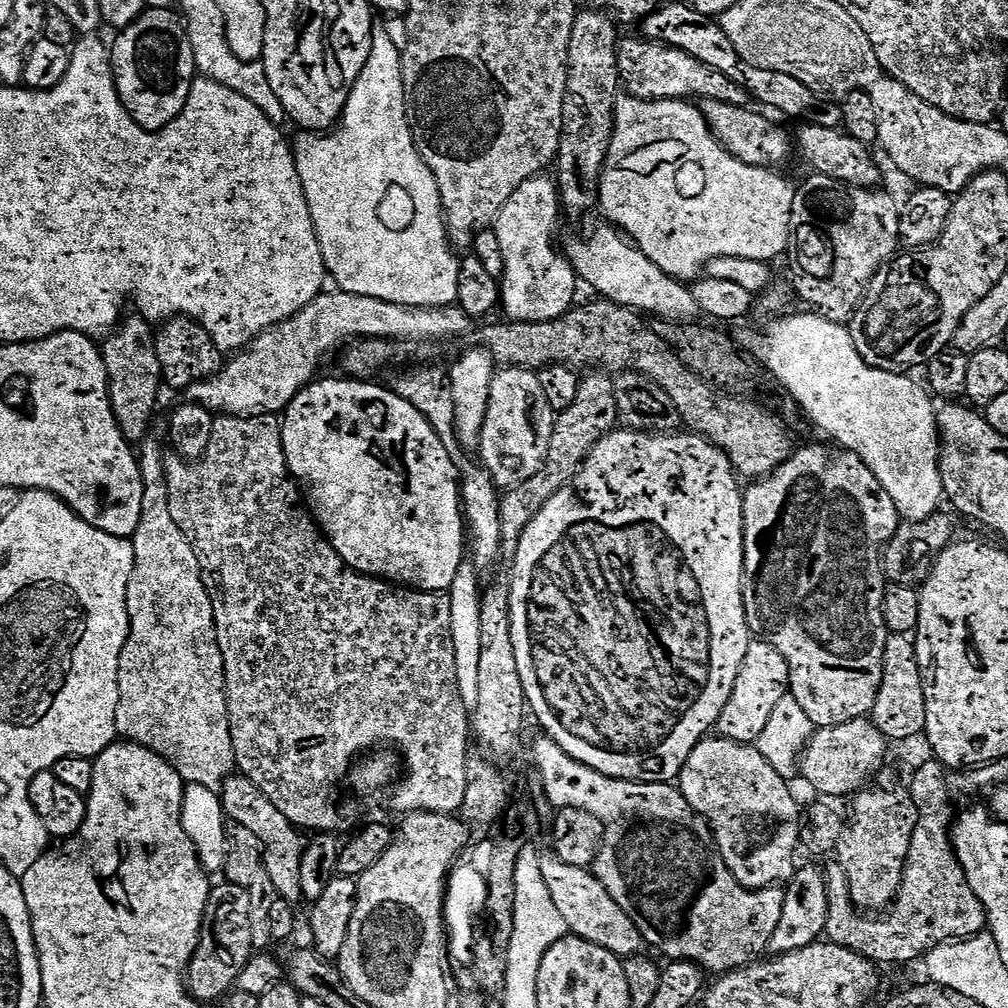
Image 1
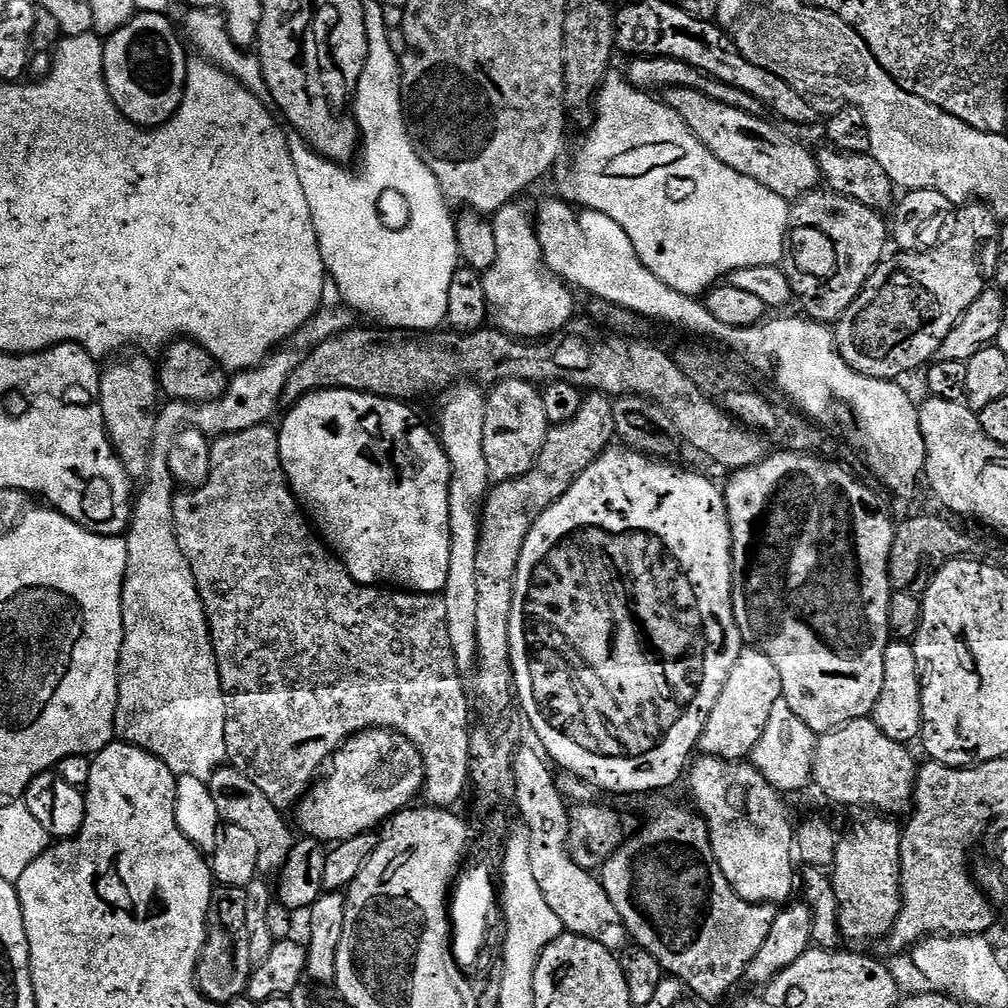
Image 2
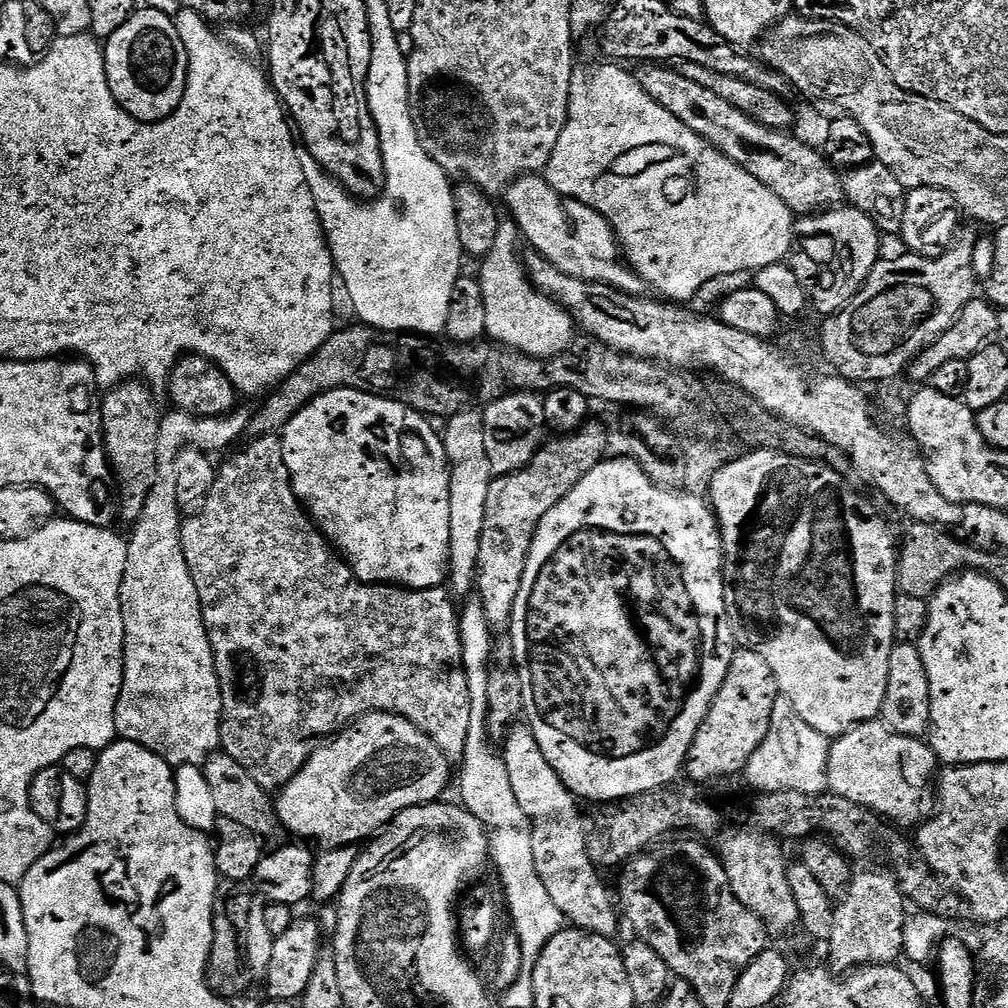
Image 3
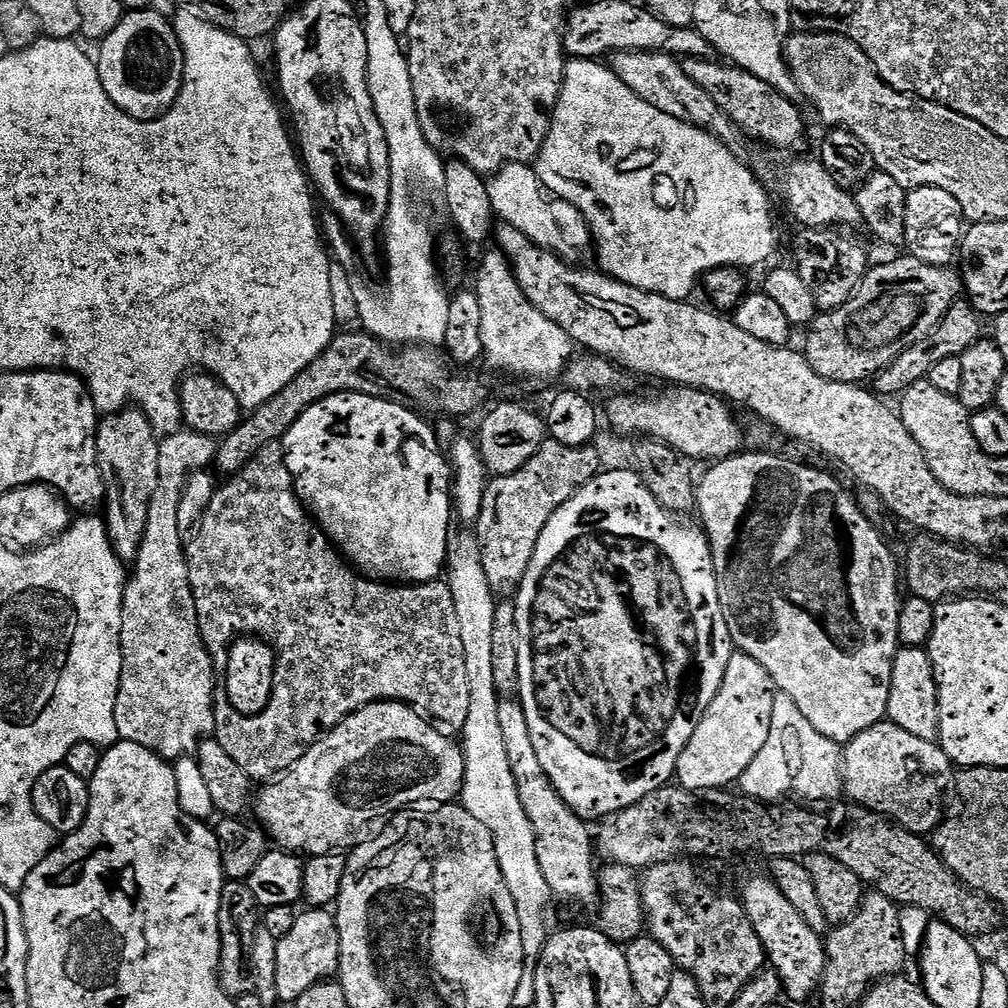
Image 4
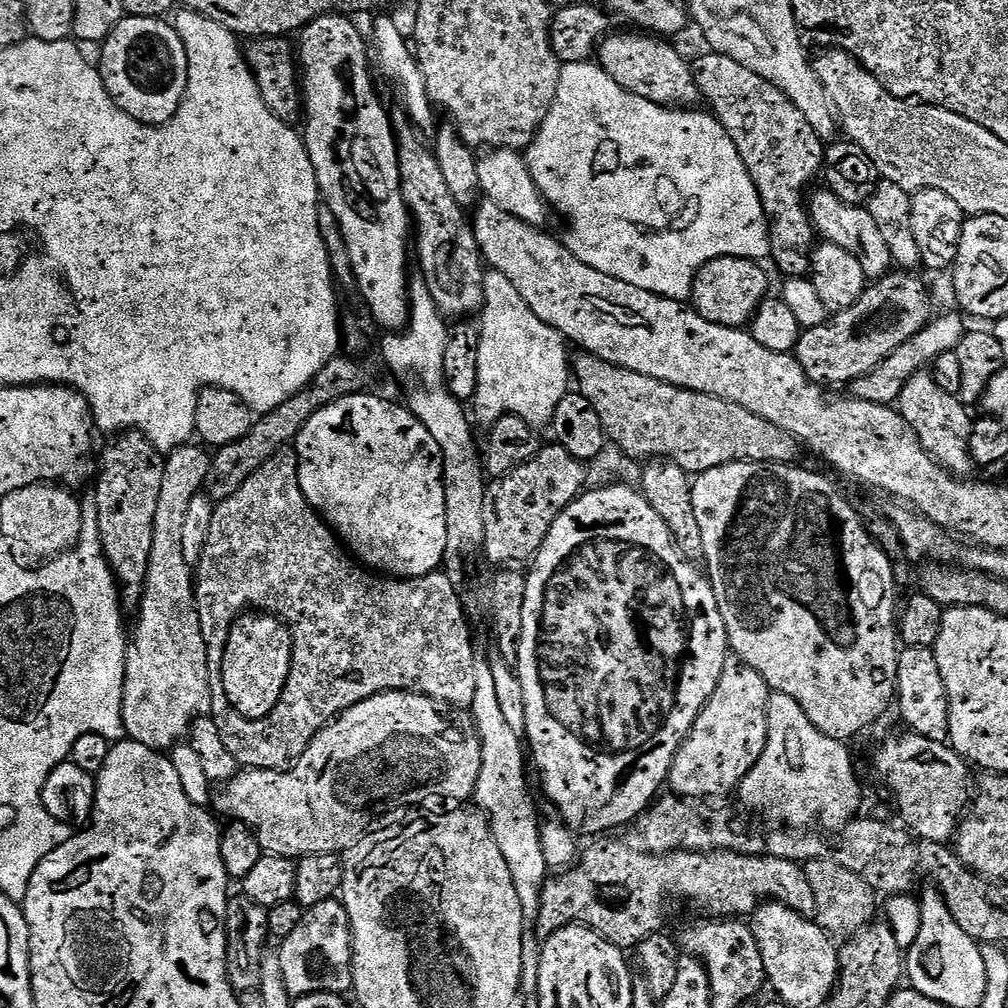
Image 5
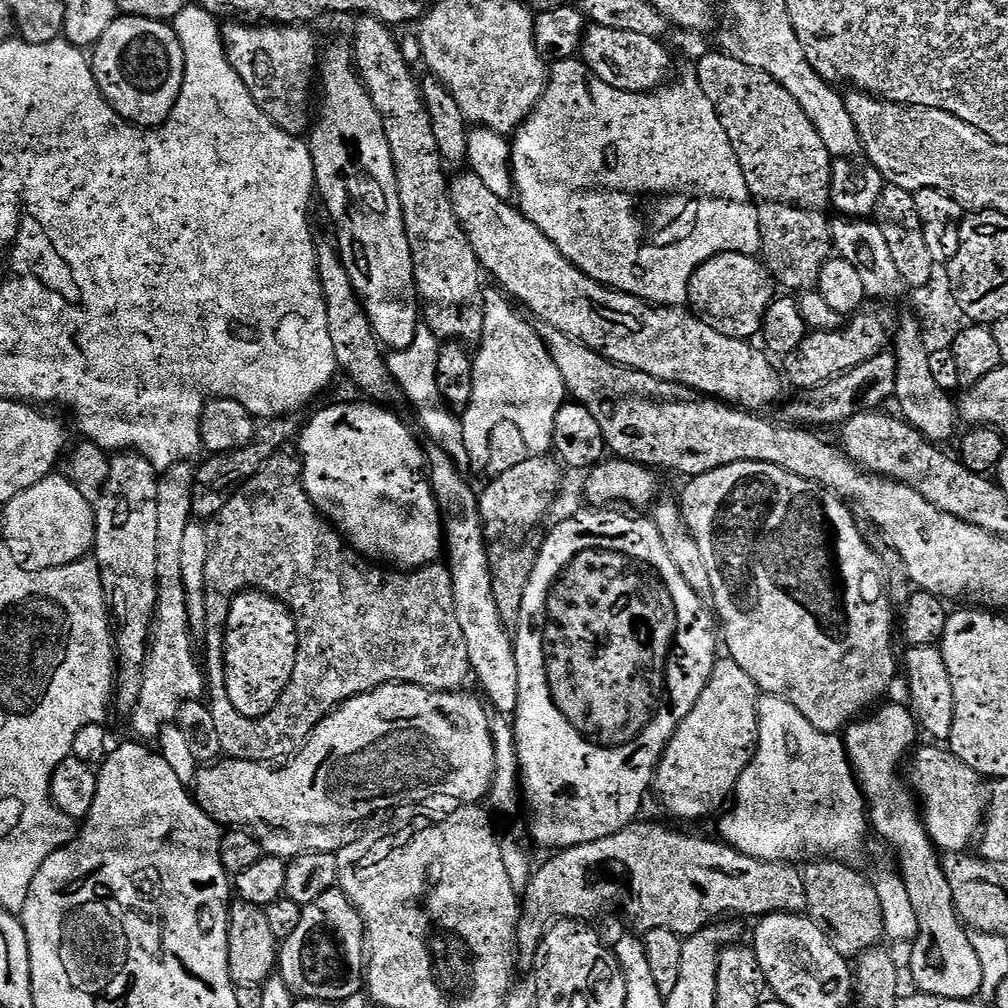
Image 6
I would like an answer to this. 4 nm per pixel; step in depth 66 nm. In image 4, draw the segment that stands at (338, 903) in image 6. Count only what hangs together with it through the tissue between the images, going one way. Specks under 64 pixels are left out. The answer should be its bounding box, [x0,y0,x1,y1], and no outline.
[276,908,340,1002]

